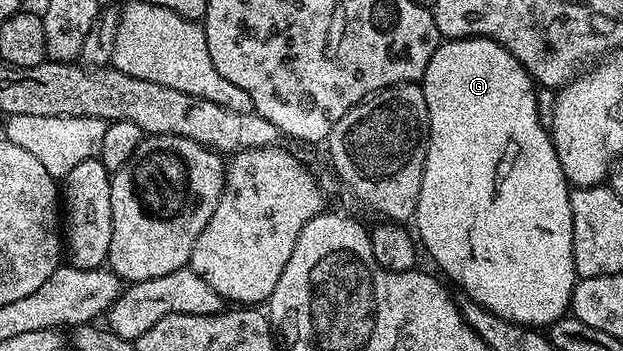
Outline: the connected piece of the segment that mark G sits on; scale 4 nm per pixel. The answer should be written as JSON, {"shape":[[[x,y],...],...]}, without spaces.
{"shape":[[[453,38],[440,41],[425,68],[421,85],[425,96],[425,108],[429,112],[429,132],[425,172],[421,176],[421,196],[417,200],[413,226],[416,226],[414,229],[417,231],[422,249],[431,253],[432,260],[467,293],[466,297],[478,306],[483,306],[489,312],[522,326],[550,327],[552,322],[568,313],[571,293],[575,291],[577,281],[573,260],[572,187],[561,168],[561,160],[557,160],[555,145],[552,144],[548,127],[540,115],[535,79],[508,50],[501,48],[501,44],[488,38]]]}

